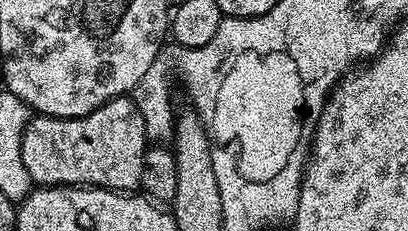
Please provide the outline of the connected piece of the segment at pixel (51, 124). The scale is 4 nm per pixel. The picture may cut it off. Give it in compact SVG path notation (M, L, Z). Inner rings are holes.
M129 95L118 96L104 106L92 110L92 114L61 120L55 116L35 115L26 124L22 135L20 154L24 170L38 186L89 186L109 188L112 192L133 193L142 183L144 154L148 147L146 119Z

